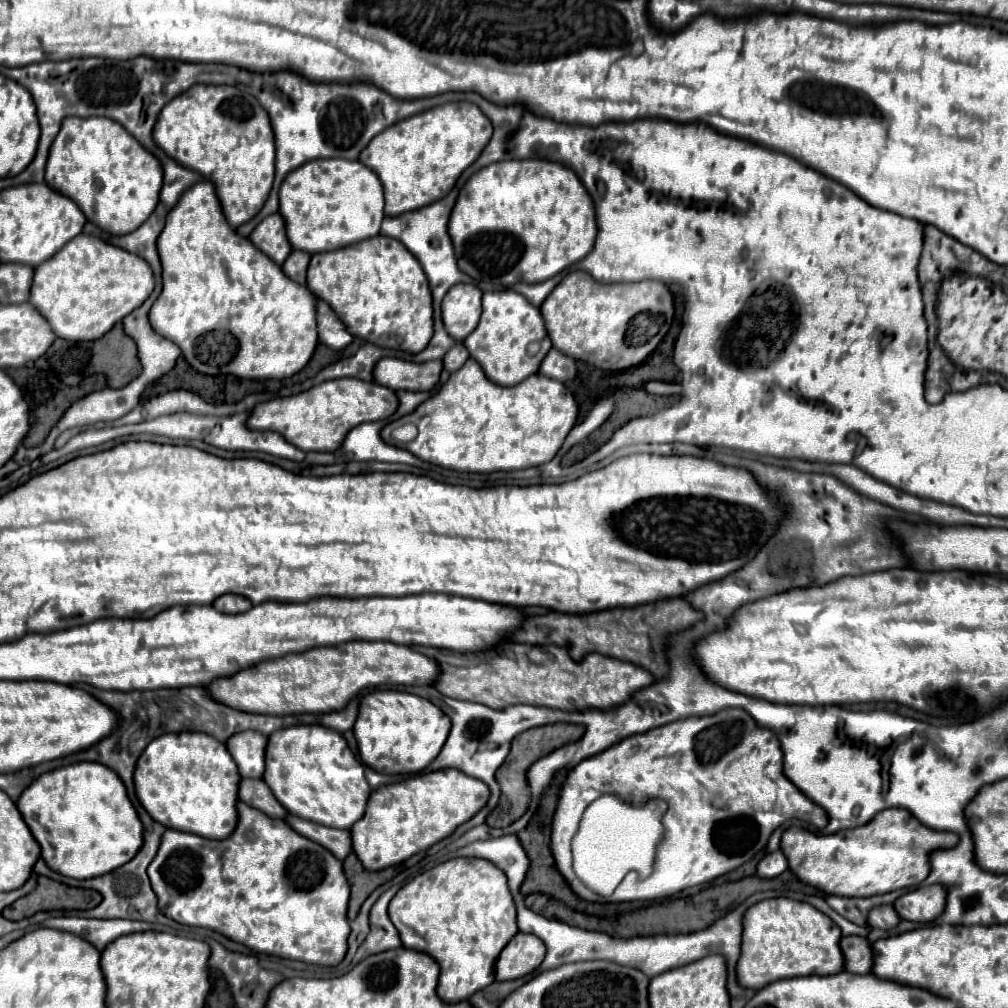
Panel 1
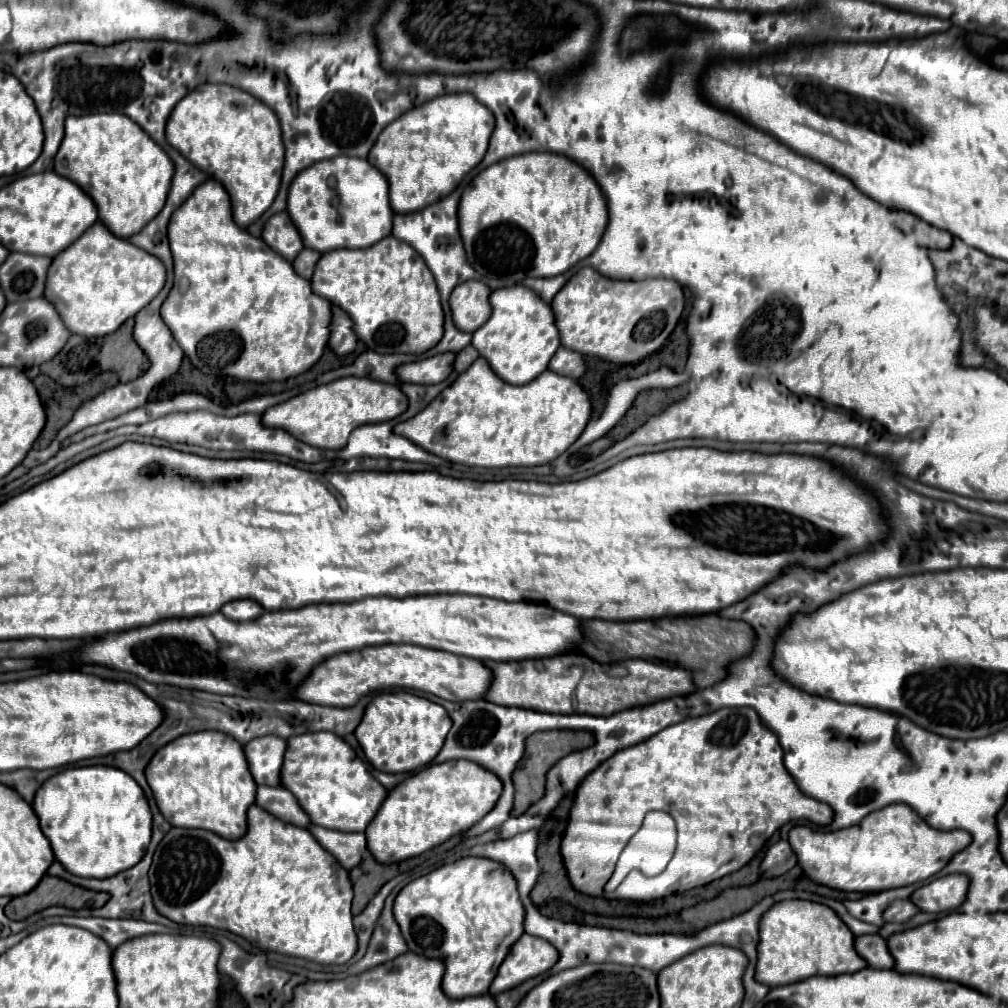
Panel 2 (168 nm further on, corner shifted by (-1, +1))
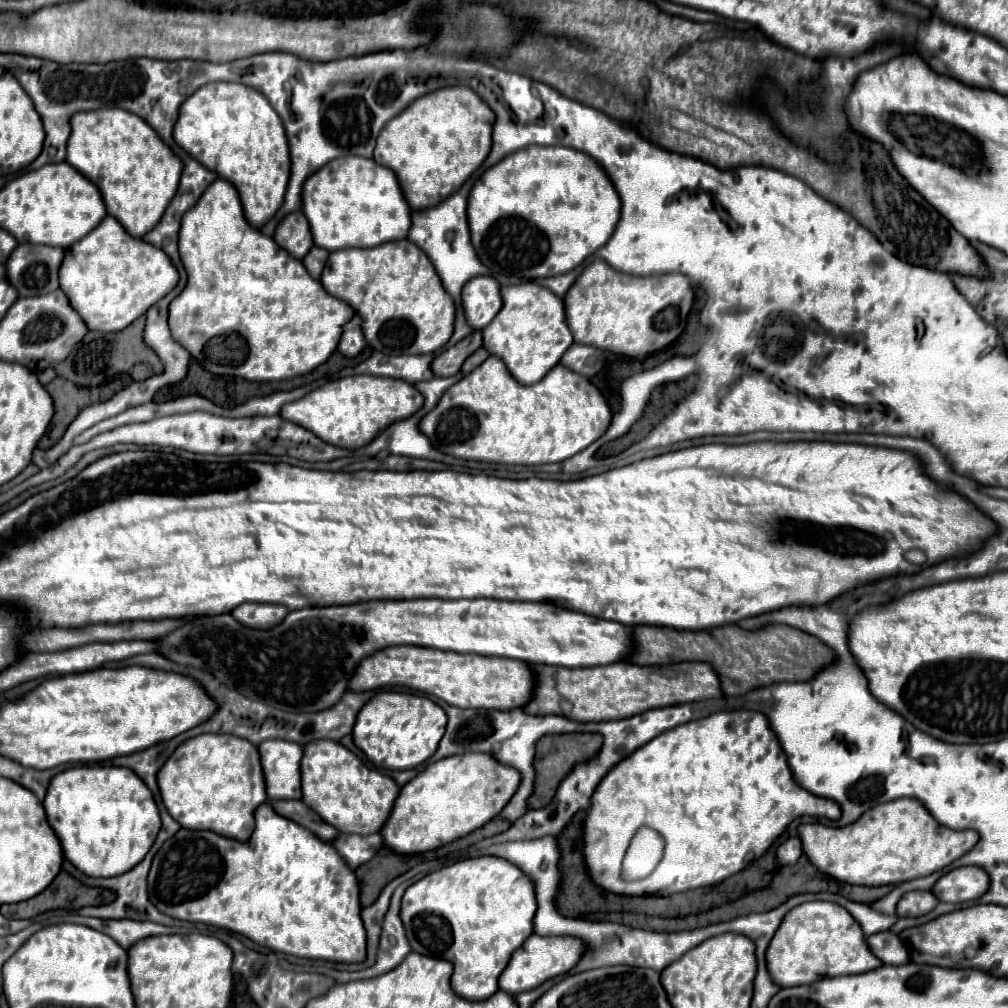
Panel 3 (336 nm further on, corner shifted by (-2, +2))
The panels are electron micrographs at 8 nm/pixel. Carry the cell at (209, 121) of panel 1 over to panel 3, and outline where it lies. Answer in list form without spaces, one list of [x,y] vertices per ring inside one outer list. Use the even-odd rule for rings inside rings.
[[[209,83],[197,89],[179,109],[179,119],[175,123],[173,137],[193,159],[203,163],[209,171],[215,171],[219,177],[227,179],[239,191],[245,217],[255,229],[261,229],[275,211],[283,205],[287,181],[289,181],[289,145],[281,117],[269,105],[269,101],[253,87],[241,83]]]

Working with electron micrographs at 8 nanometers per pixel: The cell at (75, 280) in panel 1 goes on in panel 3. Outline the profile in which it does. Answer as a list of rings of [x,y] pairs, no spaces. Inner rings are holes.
[[[109,215],[85,239],[67,249],[59,271],[61,289],[75,311],[79,311],[89,329],[105,333],[129,327],[137,317],[145,315],[151,305],[163,299],[163,295],[173,291],[177,281],[179,273],[163,251],[129,235],[125,227]]]

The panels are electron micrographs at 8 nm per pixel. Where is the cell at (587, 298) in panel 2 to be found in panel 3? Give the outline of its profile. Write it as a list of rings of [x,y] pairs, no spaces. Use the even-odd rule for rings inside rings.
[[[603,259],[589,263],[565,295],[567,323],[575,343],[627,357],[645,357],[671,345],[683,333],[691,305],[693,289],[685,275],[623,275]]]

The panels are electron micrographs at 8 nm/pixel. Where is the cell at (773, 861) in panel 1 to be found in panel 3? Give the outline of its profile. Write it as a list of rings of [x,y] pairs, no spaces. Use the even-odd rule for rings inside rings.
[[[789,837],[783,845],[779,845],[779,849],[777,849],[777,861],[781,865],[793,865],[801,857],[801,853],[803,853],[801,839],[799,837]]]

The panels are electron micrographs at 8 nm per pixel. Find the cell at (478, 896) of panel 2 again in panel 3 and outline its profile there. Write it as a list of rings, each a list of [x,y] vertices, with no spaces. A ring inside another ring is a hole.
[[[485,855],[485,857],[471,857],[471,859],[457,861],[413,883],[403,895],[401,919],[411,949],[427,957],[451,961],[455,967],[451,977],[453,991],[463,999],[483,1001],[499,989],[497,979],[507,967],[513,951],[519,949],[519,945],[533,933],[535,907],[537,907],[537,899],[535,899],[535,885],[531,877],[503,857]]]

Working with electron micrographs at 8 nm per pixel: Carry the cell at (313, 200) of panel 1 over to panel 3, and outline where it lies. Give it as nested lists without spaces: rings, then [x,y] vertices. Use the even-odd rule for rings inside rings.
[[[339,157],[313,173],[303,185],[303,211],[309,219],[315,245],[325,247],[327,251],[377,247],[387,241],[407,239],[411,229],[411,207],[407,207],[407,199],[403,199],[403,191],[399,191],[395,173],[387,167],[379,167],[379,163],[367,157]]]

